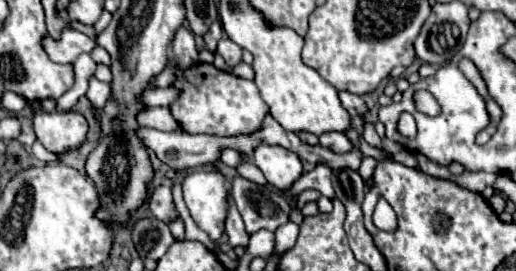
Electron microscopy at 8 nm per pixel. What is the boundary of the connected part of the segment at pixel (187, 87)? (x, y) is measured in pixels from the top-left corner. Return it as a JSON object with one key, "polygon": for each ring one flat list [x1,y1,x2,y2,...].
{"polygon":[[170,62,168,66,172,66,176,72,176,80,172,82,172,86,180,92,168,108,182,132,216,136,246,134,248,130,256,130,256,126,260,126,260,122,264,120,268,106,264,106,264,100,254,80,238,78,204,62,192,64,188,68,178,68,174,62]]}

